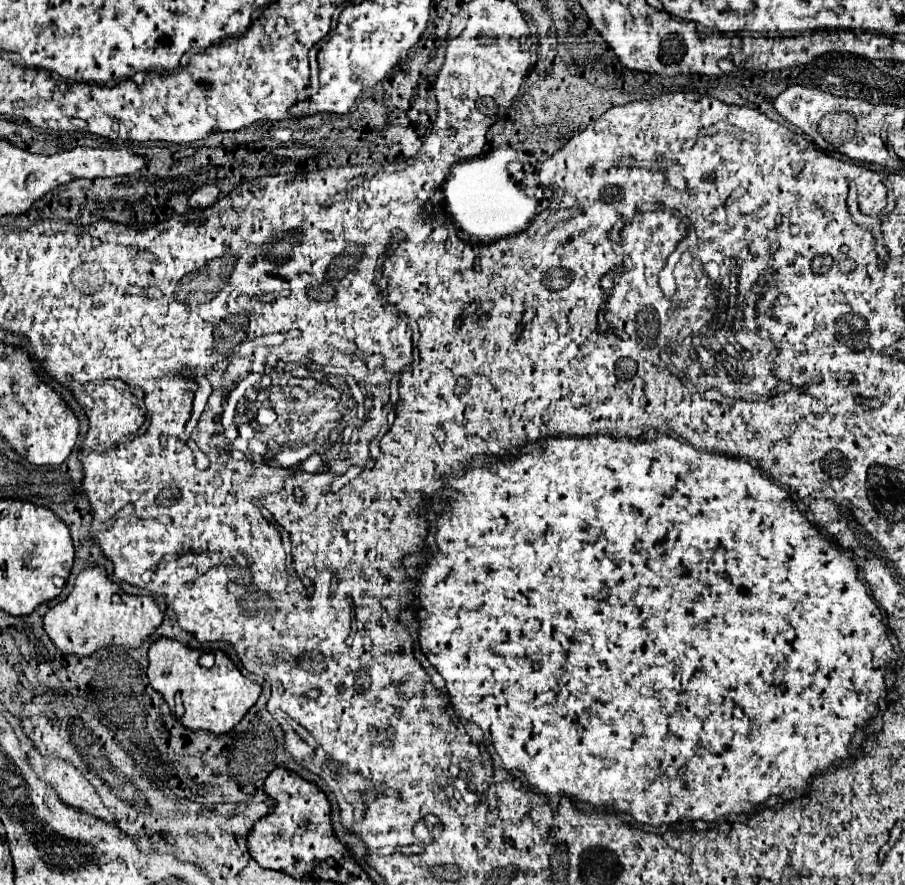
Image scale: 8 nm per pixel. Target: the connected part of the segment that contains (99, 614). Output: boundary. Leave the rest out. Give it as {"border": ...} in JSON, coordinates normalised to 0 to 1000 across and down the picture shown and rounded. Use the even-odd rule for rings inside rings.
{"border":[[[95,642],[84,653],[75,676],[49,696],[49,714],[66,737],[95,744],[110,732],[137,730],[137,725],[159,728],[159,723],[164,723],[179,705],[179,698],[181,696],[168,673],[135,671],[133,662],[117,651],[115,642]]]}

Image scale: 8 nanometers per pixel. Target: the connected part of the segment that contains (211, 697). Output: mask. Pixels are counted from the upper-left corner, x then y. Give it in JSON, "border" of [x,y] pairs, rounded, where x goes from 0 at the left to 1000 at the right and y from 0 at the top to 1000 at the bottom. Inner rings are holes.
{"border":[[[177,721],[172,723],[164,734],[164,768],[166,775],[179,784],[188,802],[192,800],[192,786],[201,784],[201,795],[206,800],[203,807],[203,823],[208,825],[228,825],[236,829],[250,829],[256,827],[270,807],[283,795],[290,777],[267,764],[267,759],[261,755],[261,750],[248,739],[239,737],[239,750],[234,755],[223,755],[219,750],[221,737],[210,734],[208,730],[199,728],[197,723]]]}

